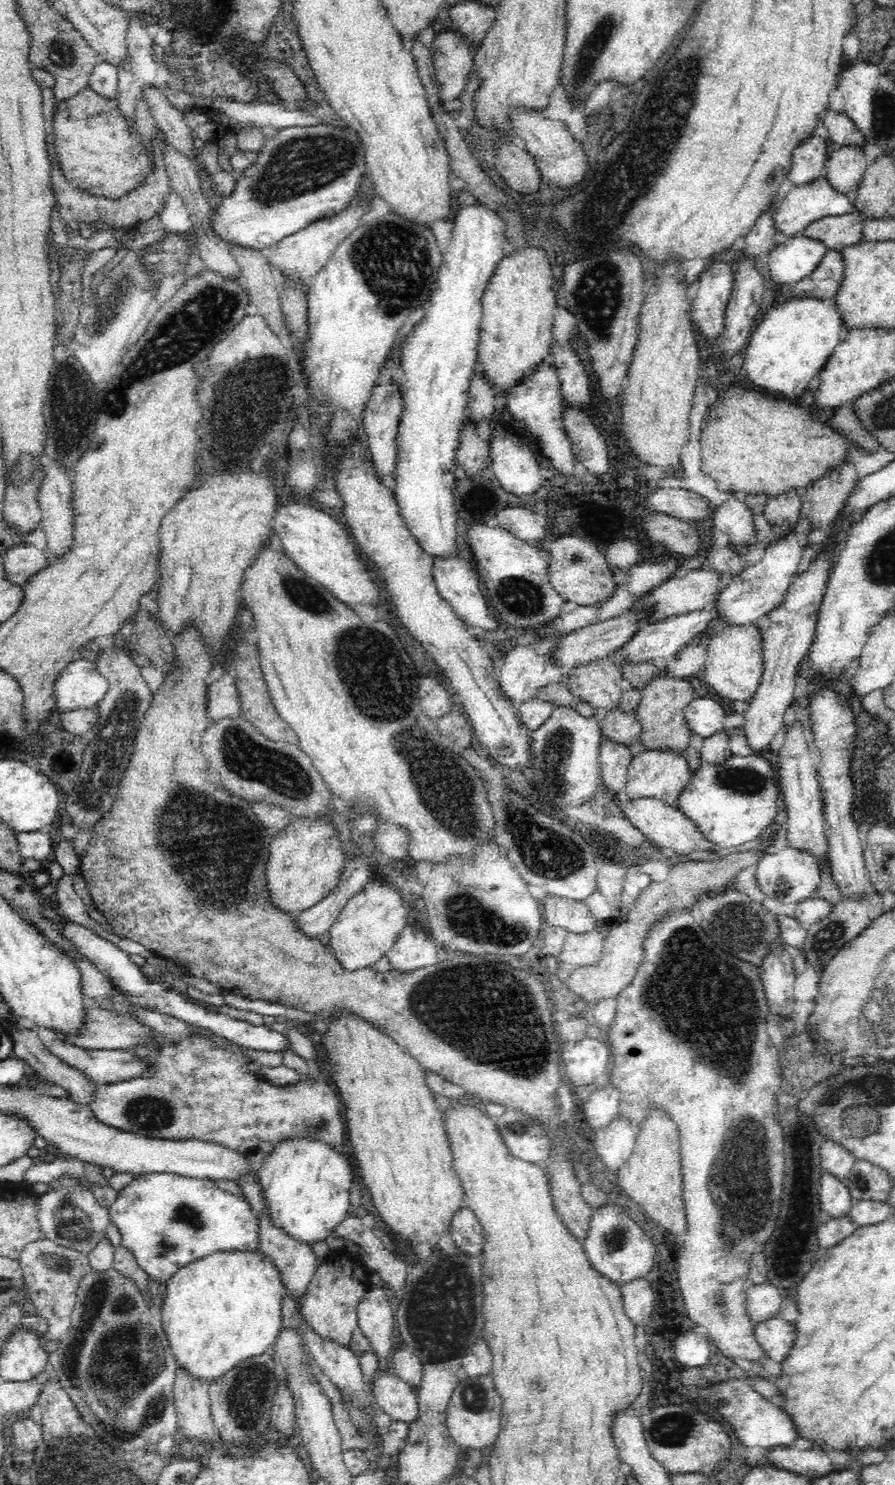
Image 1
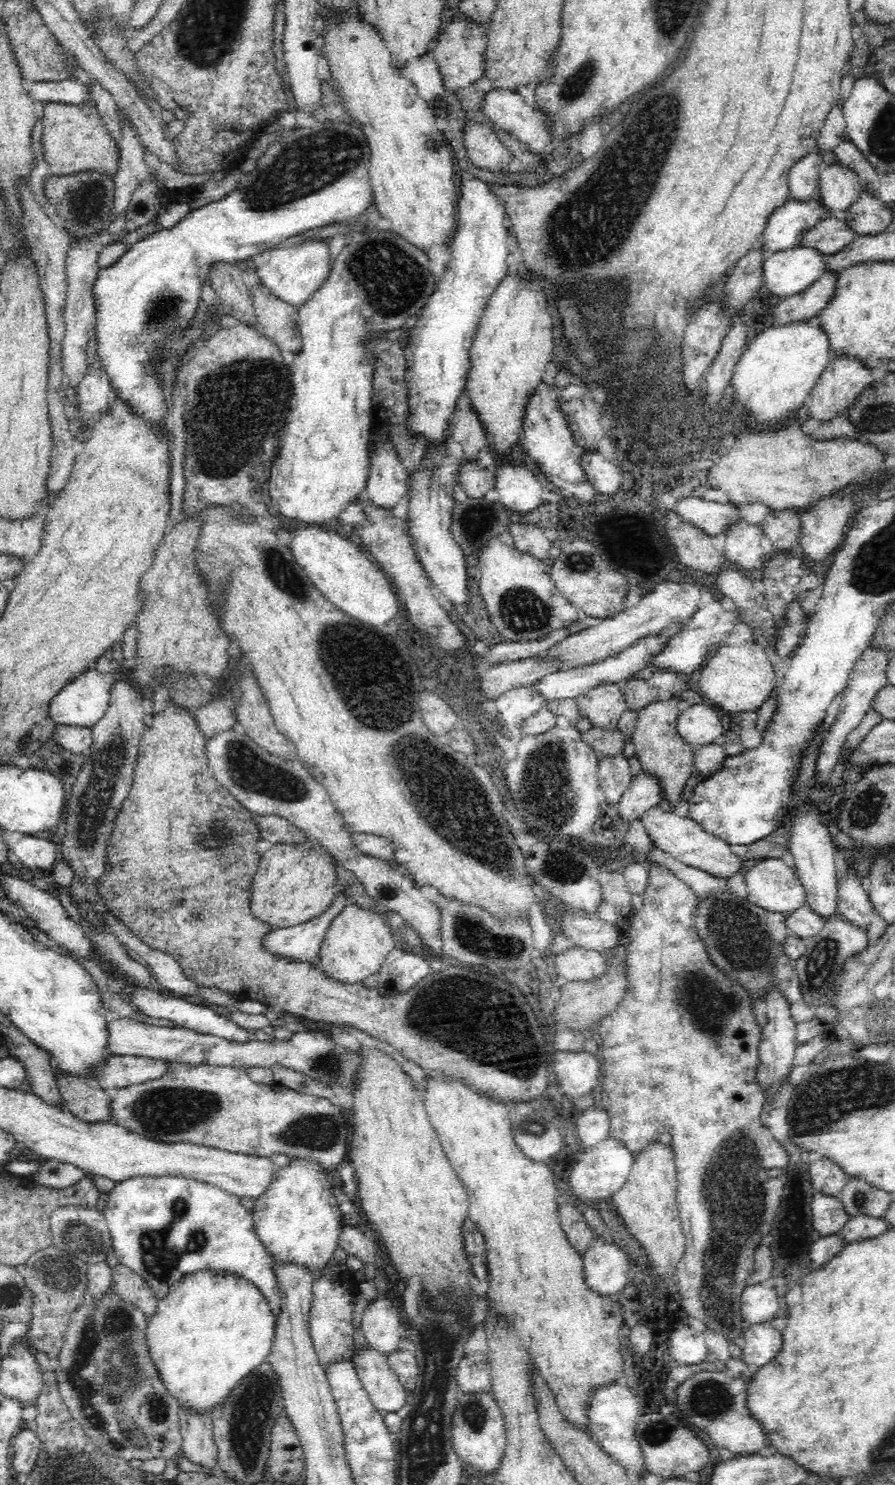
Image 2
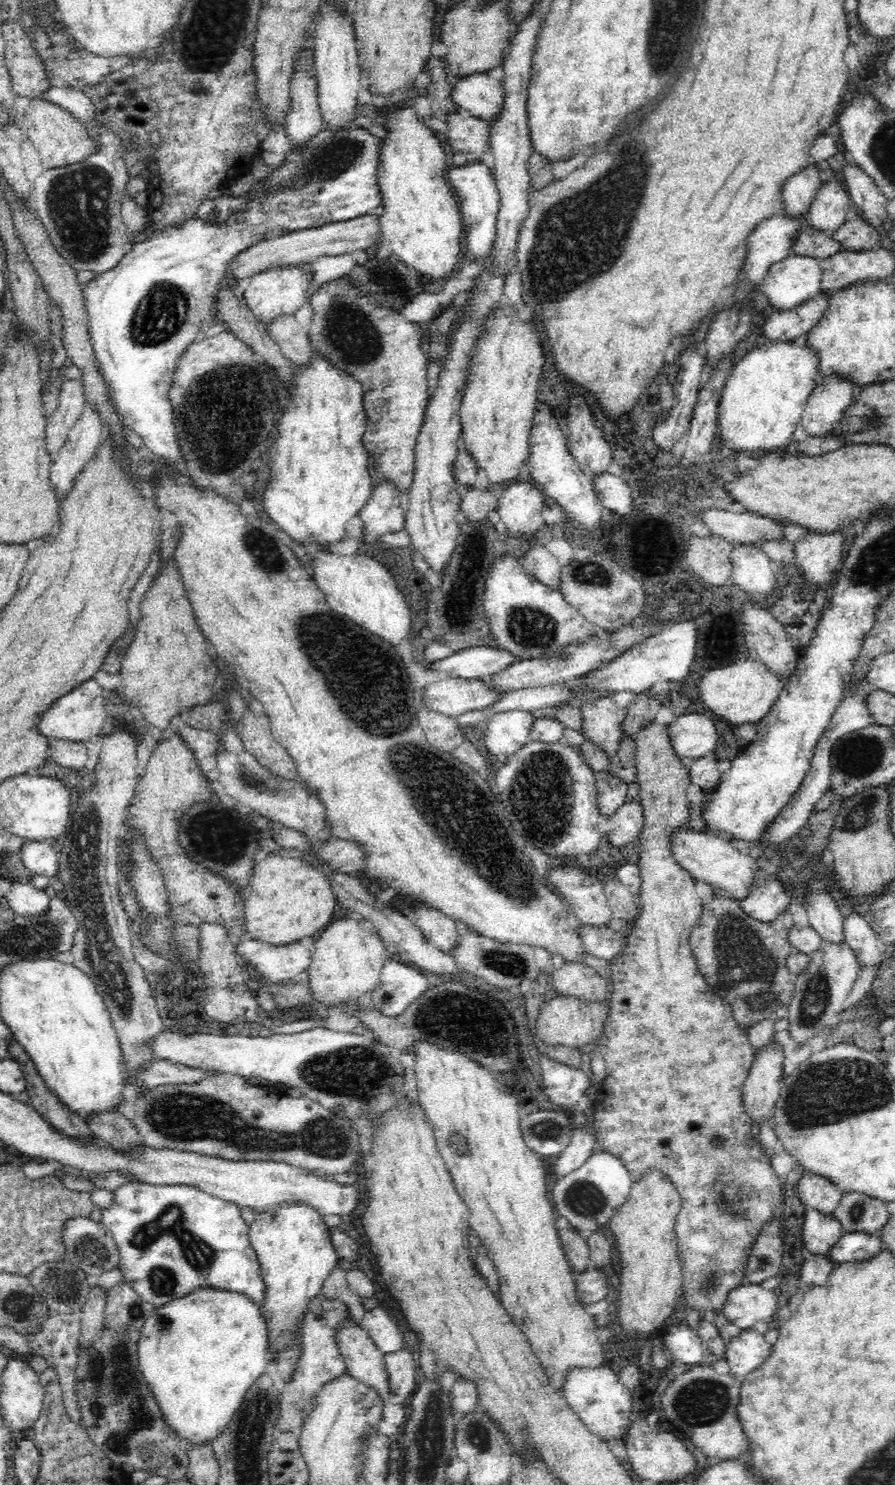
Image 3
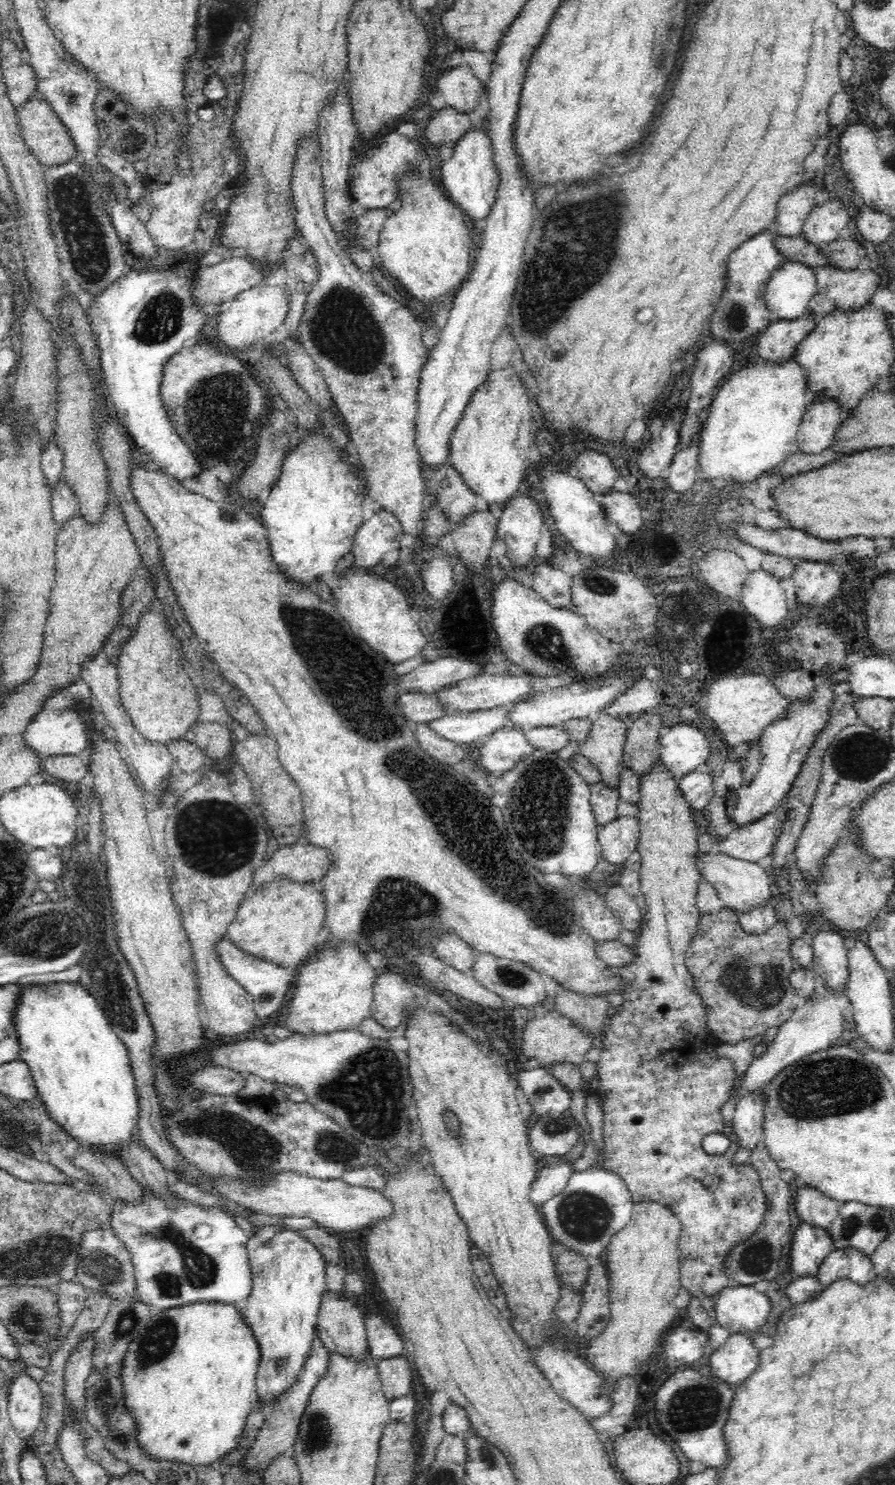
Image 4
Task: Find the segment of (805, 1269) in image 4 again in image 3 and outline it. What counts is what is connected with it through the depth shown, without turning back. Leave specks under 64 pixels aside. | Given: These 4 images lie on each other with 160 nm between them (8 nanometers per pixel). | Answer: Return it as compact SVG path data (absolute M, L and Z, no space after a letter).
M806 1207L800 1242L808 1253L828 1253L844 1233L844 1227L836 1216Z

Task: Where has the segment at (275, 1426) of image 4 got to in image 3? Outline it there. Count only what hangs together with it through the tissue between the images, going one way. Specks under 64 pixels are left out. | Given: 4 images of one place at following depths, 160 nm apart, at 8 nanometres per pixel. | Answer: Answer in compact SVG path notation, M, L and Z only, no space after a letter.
M324 1293L311 1296L307 1312L303 1320L303 1356L299 1363L298 1373L294 1381L280 1392L281 1416L276 1425L276 1434L282 1431L299 1432L304 1423L304 1409L307 1408L309 1398L314 1391L320 1391L327 1383L338 1379L347 1373L344 1356L339 1348L336 1334L340 1332L342 1324L351 1318L348 1305L340 1297L327 1297Z

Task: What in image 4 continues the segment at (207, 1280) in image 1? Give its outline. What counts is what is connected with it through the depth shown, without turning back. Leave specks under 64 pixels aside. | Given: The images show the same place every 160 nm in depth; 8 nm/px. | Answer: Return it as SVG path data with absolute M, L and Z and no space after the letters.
M194 1301L179 1307L167 1308L158 1311L144 1324L145 1327L138 1333L136 1340L129 1345L125 1354L125 1368L123 1369L123 1382L125 1382L126 1403L133 1410L134 1417L137 1418L138 1441L140 1445L158 1459L174 1459L184 1461L195 1467L200 1465L215 1464L216 1461L225 1455L230 1449L233 1449L241 1440L239 1436L243 1431L244 1425L250 1414L250 1408L254 1400L258 1397L257 1390L257 1371L261 1362L260 1345L248 1325L246 1317L240 1311L241 1305L230 1303L230 1301Z

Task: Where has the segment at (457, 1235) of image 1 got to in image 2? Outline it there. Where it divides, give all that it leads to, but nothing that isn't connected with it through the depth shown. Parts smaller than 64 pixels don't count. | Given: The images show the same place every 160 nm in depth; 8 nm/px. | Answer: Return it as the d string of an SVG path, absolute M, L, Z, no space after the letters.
M466 1219L462 1225L463 1246L466 1250L466 1256L470 1260L470 1270L479 1280L487 1281L487 1256L485 1249L485 1240L479 1228L472 1220Z

